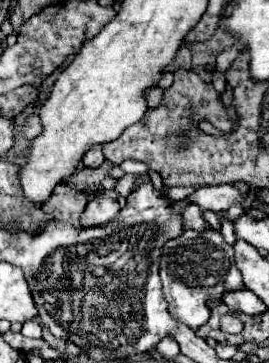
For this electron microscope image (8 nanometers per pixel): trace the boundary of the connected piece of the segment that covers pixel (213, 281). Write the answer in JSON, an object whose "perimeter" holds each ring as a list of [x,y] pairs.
{"perimeter":[[[207,228],[203,232],[183,230],[179,238],[165,242],[161,254],[159,276],[163,282],[163,296],[171,318],[187,324],[191,330],[203,326],[211,316],[209,302],[221,302],[227,290],[241,290],[241,272],[233,258],[233,246],[227,244],[219,230]]]}

